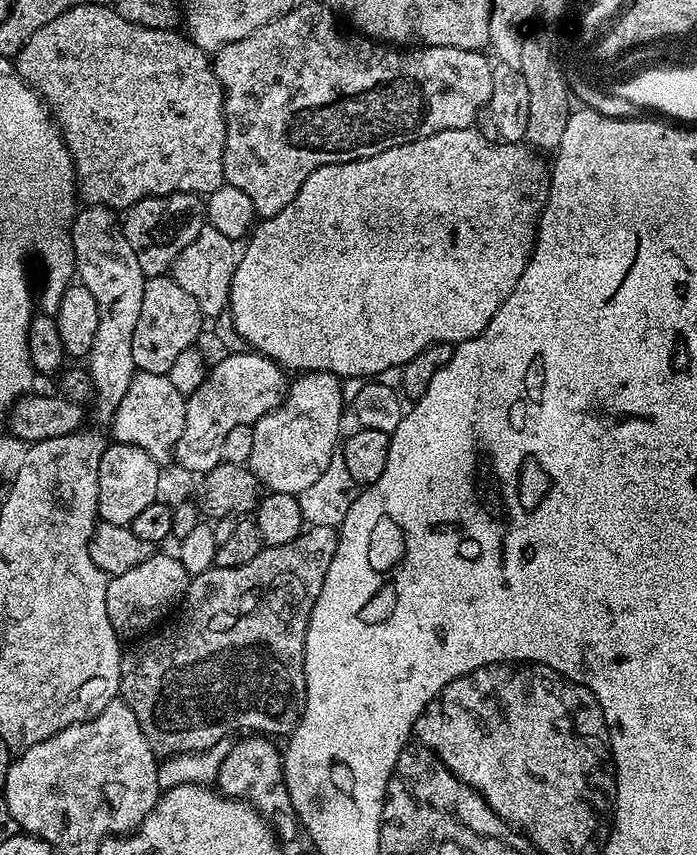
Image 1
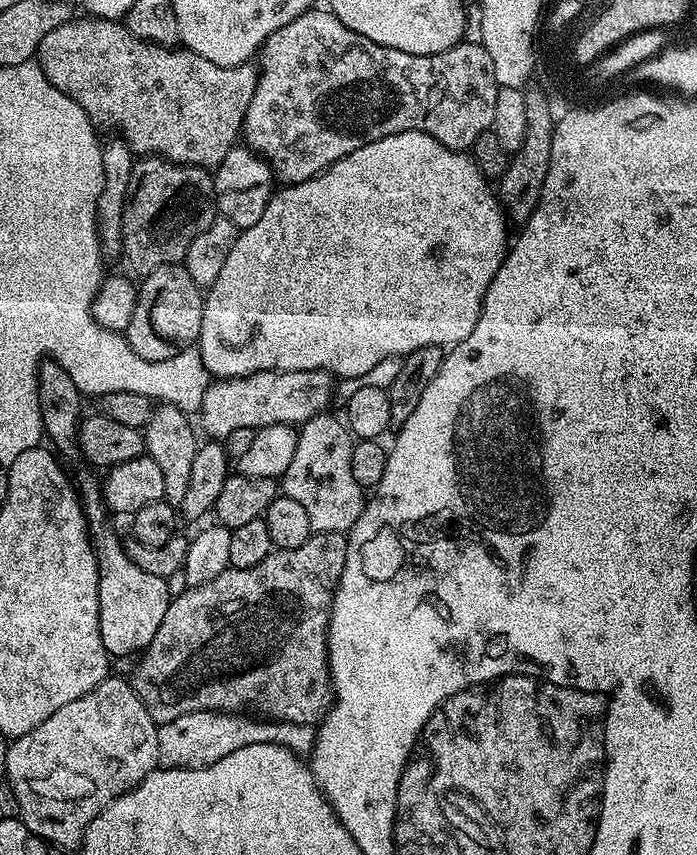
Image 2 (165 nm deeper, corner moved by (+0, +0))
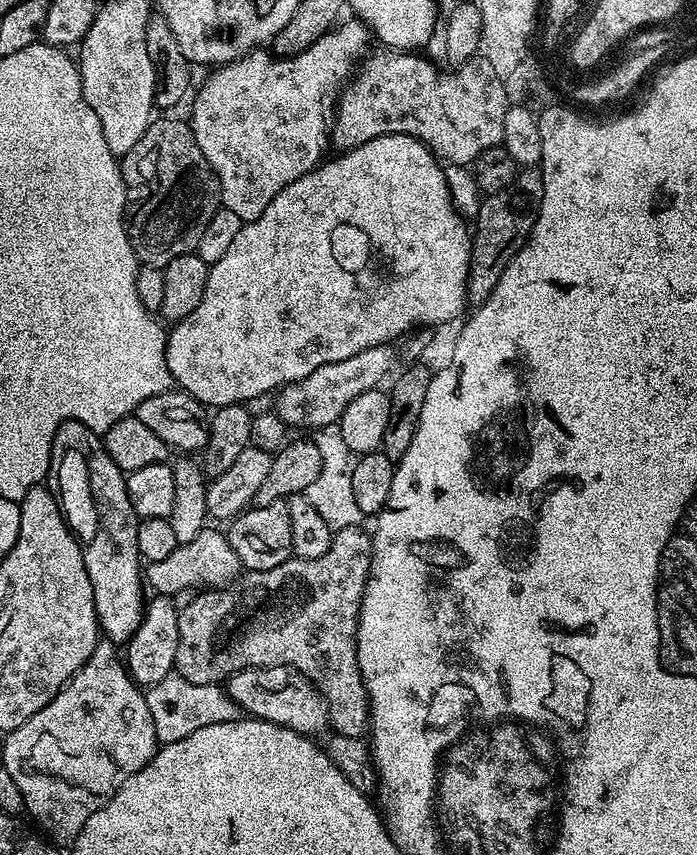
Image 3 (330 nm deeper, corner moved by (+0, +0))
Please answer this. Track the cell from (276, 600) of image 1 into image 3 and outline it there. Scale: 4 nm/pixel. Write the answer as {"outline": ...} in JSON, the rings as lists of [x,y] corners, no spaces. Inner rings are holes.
{"outline":[[[346,526],[345,529],[333,531],[330,550],[322,554],[322,558],[310,558],[301,560],[293,558],[282,562],[282,566],[274,566],[274,570],[262,570],[261,572],[248,572],[246,578],[249,584],[244,584],[240,589],[236,586],[225,586],[215,590],[197,591],[194,602],[185,609],[179,611],[178,618],[178,646],[175,671],[195,684],[220,684],[227,681],[228,677],[244,668],[286,668],[291,666],[295,672],[300,672],[305,678],[312,681],[328,703],[328,719],[331,727],[341,736],[363,737],[370,728],[370,705],[368,703],[368,691],[364,685],[362,674],[358,670],[358,654],[356,653],[356,631],[360,621],[360,607],[362,606],[362,594],[368,581],[368,567],[372,564],[372,538],[369,529],[364,526]]]}

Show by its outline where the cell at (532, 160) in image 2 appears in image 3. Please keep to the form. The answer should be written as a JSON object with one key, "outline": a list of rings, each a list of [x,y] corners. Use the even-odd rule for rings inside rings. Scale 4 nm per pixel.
{"outline":[[[539,167],[525,168],[516,173],[516,178],[505,189],[492,195],[485,195],[480,201],[480,209],[474,218],[472,237],[472,253],[470,254],[470,270],[468,271],[468,304],[479,306],[494,294],[494,286],[498,286],[498,278],[510,266],[514,254],[532,234],[532,227],[538,218],[538,210],[542,206],[542,190],[544,177]]]}

